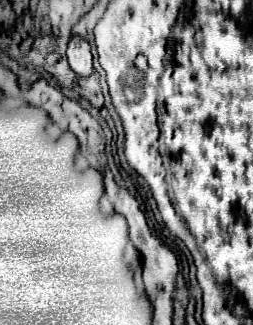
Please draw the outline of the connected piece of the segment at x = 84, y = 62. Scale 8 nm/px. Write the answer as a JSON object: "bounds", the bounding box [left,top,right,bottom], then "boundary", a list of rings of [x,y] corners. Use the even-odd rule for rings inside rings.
{"bounds":[68,35,92,75],"boundary":[[[74,35],[68,43],[68,63],[78,75],[92,73],[92,51],[90,43],[78,35]]]}

